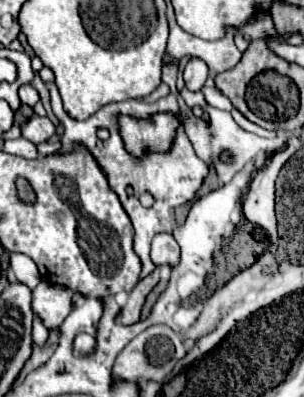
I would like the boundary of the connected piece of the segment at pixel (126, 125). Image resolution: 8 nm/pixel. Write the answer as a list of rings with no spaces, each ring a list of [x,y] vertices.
[[[157,113],[151,119],[119,117],[119,125],[127,151],[135,157],[141,157],[145,153],[145,147],[153,151],[167,151],[179,123],[169,113]]]

